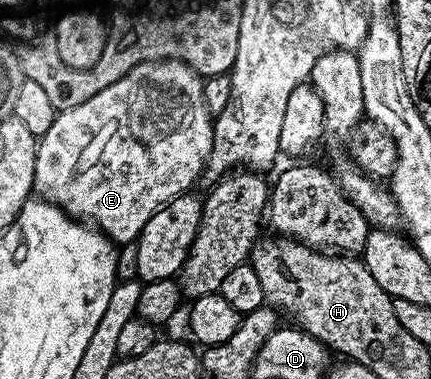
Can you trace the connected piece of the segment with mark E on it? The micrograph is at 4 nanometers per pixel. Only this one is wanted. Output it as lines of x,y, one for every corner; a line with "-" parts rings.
152,60
135,66
119,82
111,82
107,90
99,90
95,98
87,98
87,102
79,102
79,106
62,108
58,111
55,122
51,122
51,130
40,137
37,145
37,157
35,158
35,178
33,179
33,192
40,199
47,200
56,208
64,210
65,215
74,220
88,222
99,232
104,232
114,244
122,246
136,241
137,236
147,226
147,222
160,208
168,206
176,196
186,195
189,188
197,178
206,171
211,142
213,141
214,117
207,110
205,101
205,80
191,66
187,66
178,60

